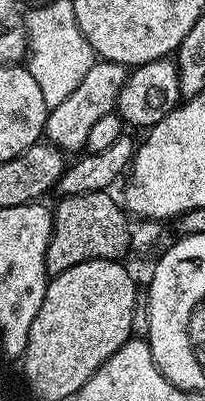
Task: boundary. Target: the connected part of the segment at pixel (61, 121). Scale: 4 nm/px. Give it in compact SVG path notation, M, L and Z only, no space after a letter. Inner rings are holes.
M99 59L84 74L76 90L61 102L60 106L49 109L46 113L45 139L56 145L66 154L78 154L85 149L85 142L92 126L100 118L113 113L118 106L118 95L124 87L128 75L127 65L117 64L111 60Z

